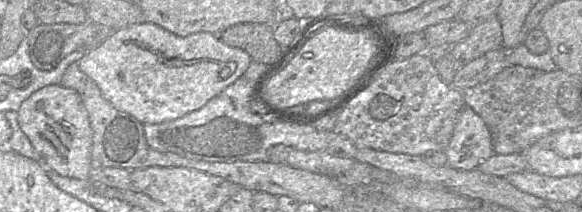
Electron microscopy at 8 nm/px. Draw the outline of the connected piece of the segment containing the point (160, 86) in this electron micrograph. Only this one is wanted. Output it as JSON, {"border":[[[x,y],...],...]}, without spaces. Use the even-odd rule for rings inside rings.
{"border":[[[142,21],[113,31],[103,42],[97,47],[88,50],[86,54],[75,63],[77,63],[83,73],[98,85],[103,97],[115,108],[133,115],[143,124],[157,124],[180,118],[204,106],[211,98],[222,92],[227,86],[234,83],[238,78],[243,77],[251,61],[250,55],[245,50],[225,44],[219,38],[218,34],[212,32],[196,32],[181,36],[155,23]]]}

